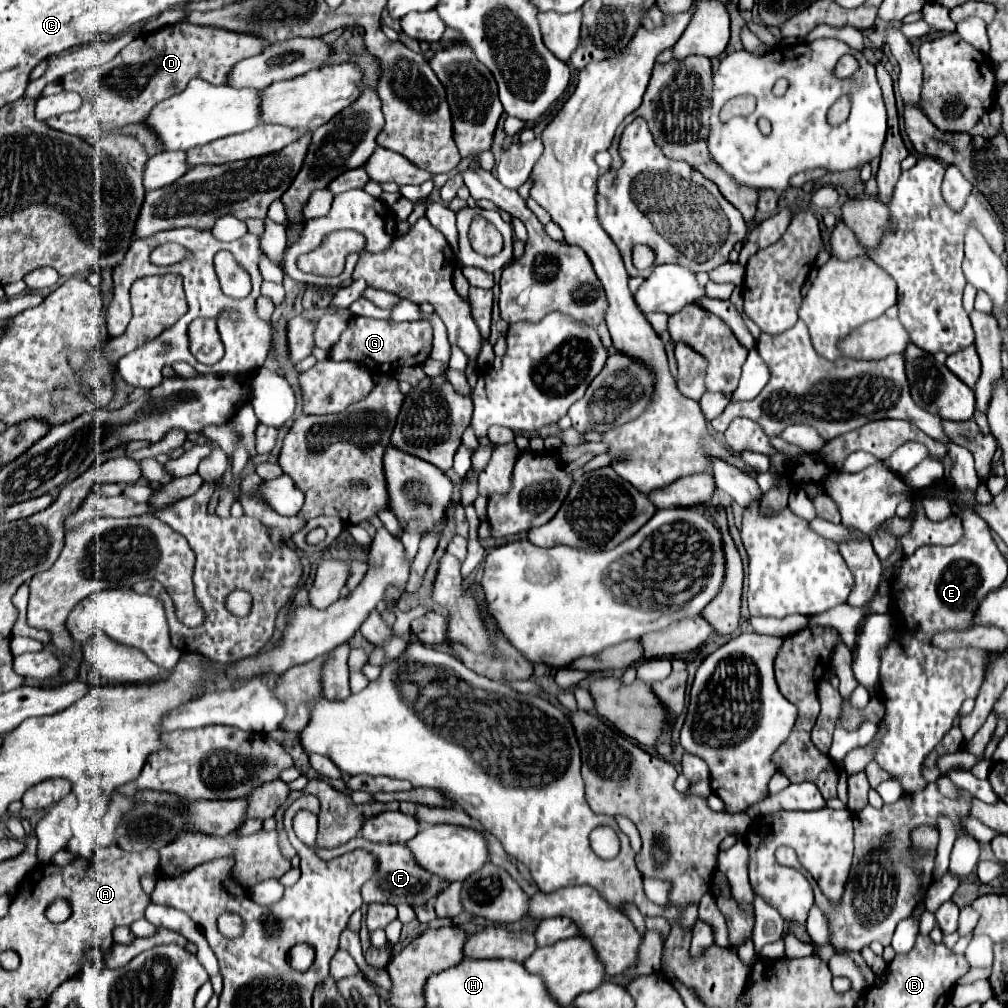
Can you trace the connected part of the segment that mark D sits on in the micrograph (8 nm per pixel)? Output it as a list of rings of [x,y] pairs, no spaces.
[[[188,22],[164,26],[152,34],[134,38],[114,60],[102,64],[102,70],[96,66],[86,72],[76,70],[62,76],[62,88],[66,92],[72,90],[80,94],[82,106],[76,112],[52,116],[46,124],[82,140],[100,140],[104,138],[104,132],[144,120],[154,104],[180,94],[188,86],[190,78],[202,78],[210,84],[226,84],[228,72],[236,62],[260,54],[266,46],[268,44],[262,38],[222,28],[194,26]]]

